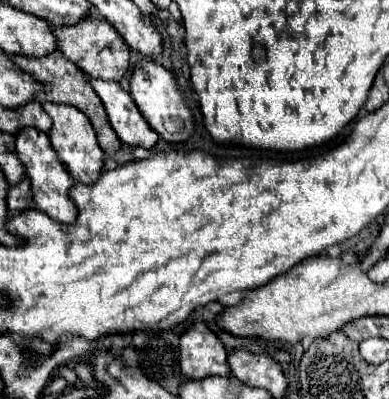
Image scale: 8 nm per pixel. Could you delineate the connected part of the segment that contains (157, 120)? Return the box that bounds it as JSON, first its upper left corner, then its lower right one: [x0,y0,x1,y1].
[129,59,195,143]

